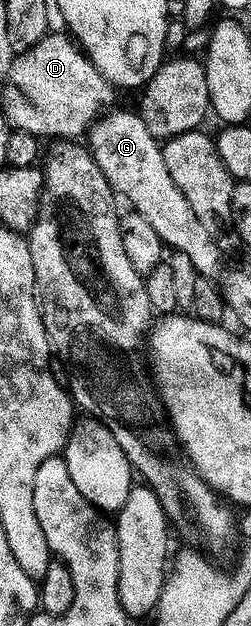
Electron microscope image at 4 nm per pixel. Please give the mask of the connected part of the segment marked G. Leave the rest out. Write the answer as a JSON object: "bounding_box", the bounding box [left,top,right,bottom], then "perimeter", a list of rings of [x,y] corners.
{"bounding_box":[89,108,225,279],"perimeter":[[[115,108],[104,113],[103,117],[89,131],[89,139],[91,138],[89,149],[95,155],[95,163],[99,165],[101,172],[105,172],[105,180],[109,180],[116,195],[122,201],[124,198],[131,205],[128,207],[134,213],[145,216],[145,220],[149,220],[149,224],[153,224],[157,236],[161,236],[164,247],[171,249],[172,246],[175,254],[189,256],[189,260],[193,260],[193,268],[197,268],[200,278],[218,279],[218,274],[223,270],[225,255],[213,240],[213,236],[209,236],[209,228],[205,228],[205,224],[201,224],[197,212],[193,212],[193,208],[189,208],[189,200],[183,195],[181,188],[177,188],[173,176],[169,176],[169,164],[165,164],[160,139],[155,138],[153,132],[149,132],[149,128],[145,128],[142,113],[130,114],[127,110],[119,109]]]}

